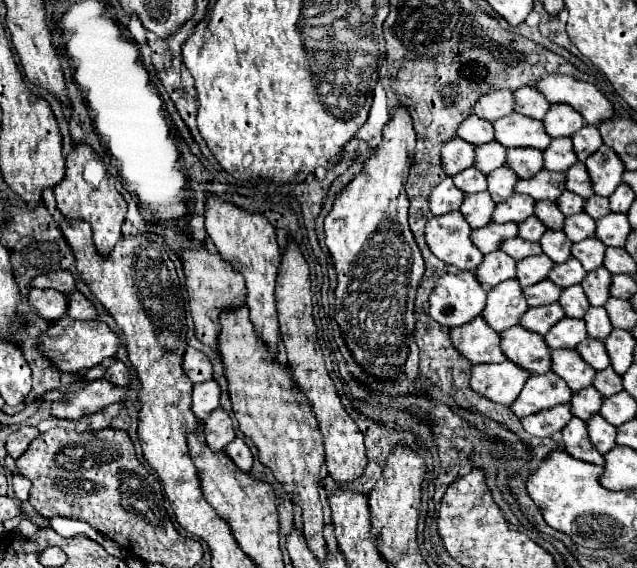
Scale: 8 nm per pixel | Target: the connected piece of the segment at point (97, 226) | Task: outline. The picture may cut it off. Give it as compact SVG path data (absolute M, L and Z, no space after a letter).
M89 145L75 147L75 151L71 151L67 155L65 179L53 189L53 193L55 193L57 209L61 211L61 215L65 219L81 219L81 221L91 223L95 249L99 249L99 255L107 257L111 253L111 249L117 245L117 241L121 239L121 225L125 221L127 203L125 203L123 195L115 189L116 180L111 178L102 160L93 153L95 151Z

